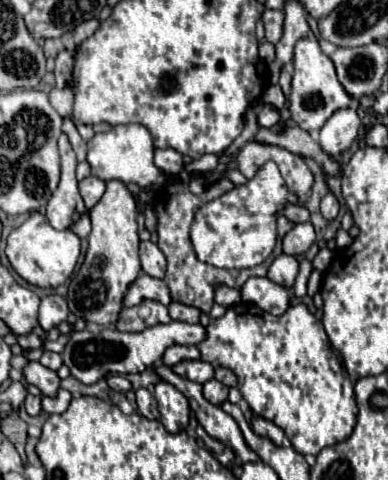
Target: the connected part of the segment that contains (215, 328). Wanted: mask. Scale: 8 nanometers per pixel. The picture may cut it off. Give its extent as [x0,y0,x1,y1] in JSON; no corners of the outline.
[197,302,357,456]

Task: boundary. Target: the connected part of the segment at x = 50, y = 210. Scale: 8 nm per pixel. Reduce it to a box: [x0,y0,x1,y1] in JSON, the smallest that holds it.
[47,134,87,230]

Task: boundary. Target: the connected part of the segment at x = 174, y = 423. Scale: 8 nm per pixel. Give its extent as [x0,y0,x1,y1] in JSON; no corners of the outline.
[153,382,191,434]

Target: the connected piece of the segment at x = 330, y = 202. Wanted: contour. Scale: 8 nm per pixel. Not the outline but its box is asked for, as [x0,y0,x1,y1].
[321,192,339,220]

